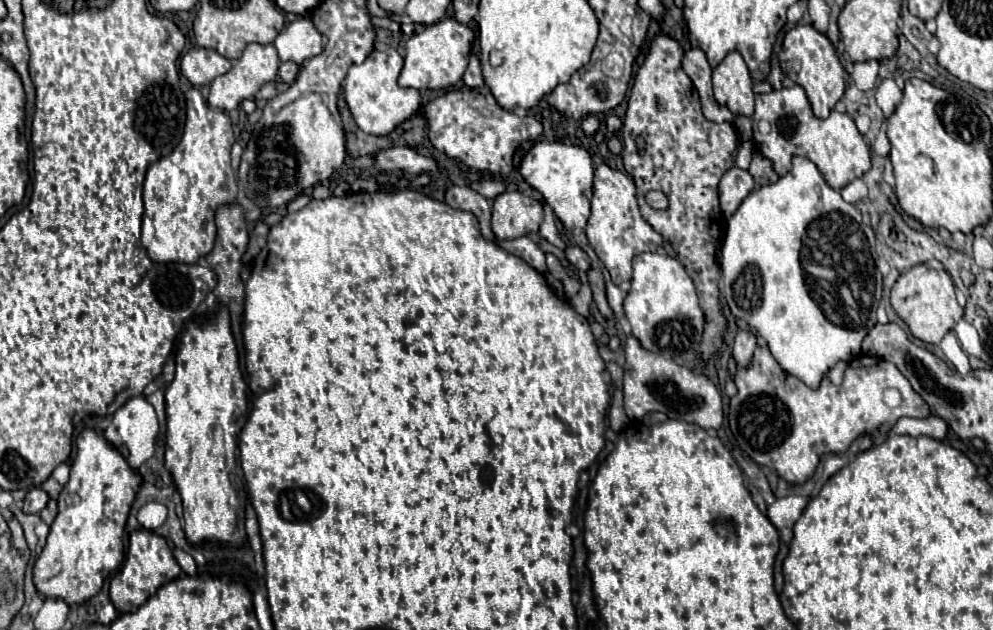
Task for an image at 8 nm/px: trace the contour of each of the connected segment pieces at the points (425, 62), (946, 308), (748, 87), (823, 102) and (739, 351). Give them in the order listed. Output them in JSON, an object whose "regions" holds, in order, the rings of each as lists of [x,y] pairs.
{"regions":[[[[443,18],[431,26],[425,26],[423,32],[411,36],[405,44],[405,64],[399,74],[399,86],[409,86],[409,88],[429,88],[429,90],[439,90],[439,88],[449,88],[457,84],[467,68],[469,62],[469,52],[471,52],[471,42],[475,34],[469,26],[459,24],[455,18]]],[[[927,264],[913,266],[901,274],[891,290],[891,306],[897,316],[907,324],[913,338],[925,344],[939,344],[943,336],[953,330],[953,326],[963,318],[963,308],[955,298],[955,286],[947,272],[937,272]]],[[[729,52],[727,58],[713,70],[715,100],[727,106],[733,114],[753,116],[755,93],[747,64],[739,52]]],[[[797,24],[783,38],[779,62],[781,62],[783,74],[789,76],[795,84],[799,84],[805,90],[805,94],[811,102],[813,114],[817,118],[827,118],[829,112],[833,110],[833,106],[841,100],[841,96],[845,92],[845,68],[841,66],[839,58],[835,54],[835,48],[827,40],[827,36],[817,32],[813,26]]],[[[739,330],[733,342],[733,358],[739,366],[747,368],[747,364],[751,364],[751,356],[757,348],[757,338],[753,332],[747,330]]]]}

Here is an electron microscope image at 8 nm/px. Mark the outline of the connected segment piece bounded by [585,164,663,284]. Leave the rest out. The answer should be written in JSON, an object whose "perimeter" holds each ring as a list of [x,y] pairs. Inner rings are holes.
{"perimeter":[[[607,164],[597,166],[593,178],[593,198],[591,198],[591,216],[585,228],[591,248],[605,264],[615,284],[631,280],[631,260],[635,254],[641,252],[655,252],[663,246],[663,236],[657,234],[639,214],[637,198],[635,198],[635,184],[629,176],[621,174],[619,170],[611,170]]]}

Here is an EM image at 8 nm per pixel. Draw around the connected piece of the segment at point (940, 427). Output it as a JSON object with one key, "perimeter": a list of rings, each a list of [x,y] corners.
{"perimeter":[[[929,416],[929,418],[901,418],[895,422],[893,432],[895,434],[909,434],[909,436],[931,436],[933,440],[943,440],[947,436],[947,422]]]}

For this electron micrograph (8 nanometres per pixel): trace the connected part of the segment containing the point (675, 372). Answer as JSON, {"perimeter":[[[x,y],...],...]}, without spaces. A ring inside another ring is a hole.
{"perimeter":[[[633,336],[625,344],[625,366],[623,366],[623,392],[625,412],[631,420],[641,420],[647,412],[663,412],[673,420],[699,424],[705,430],[717,430],[723,424],[723,402],[713,382],[703,374],[695,374],[673,360],[663,358],[657,352],[641,348]]]}

